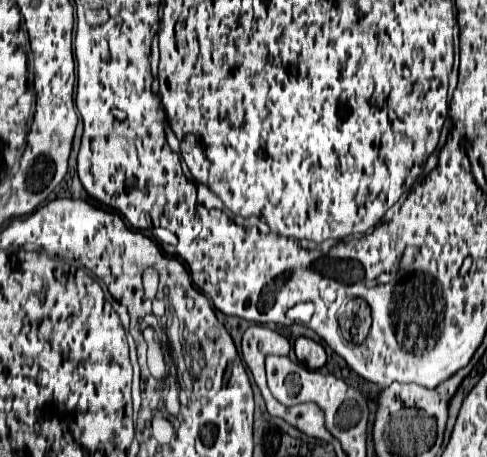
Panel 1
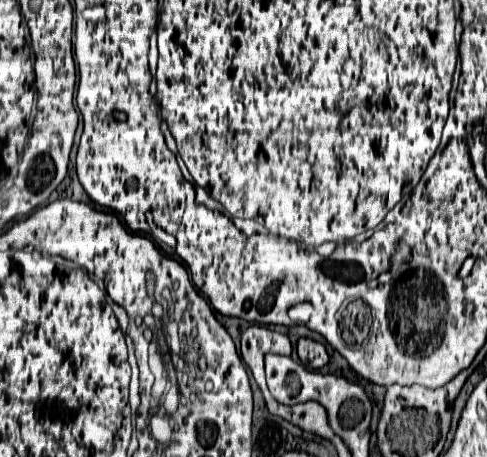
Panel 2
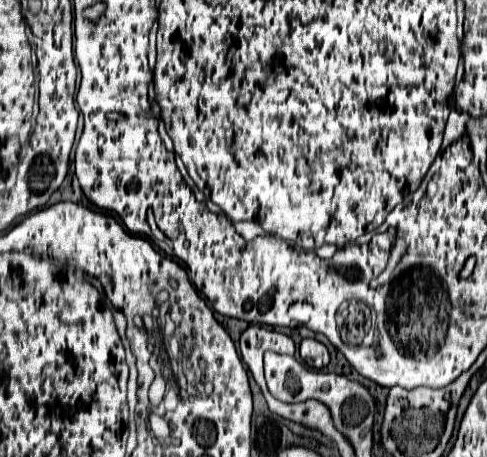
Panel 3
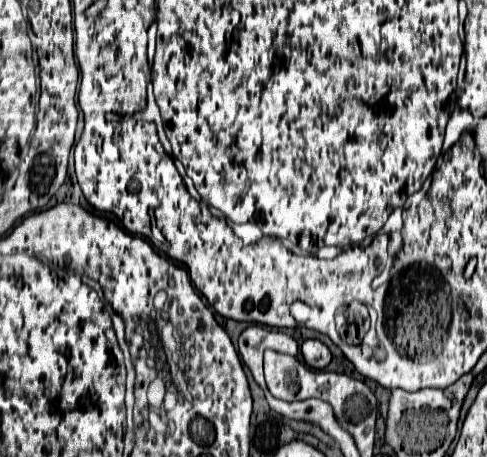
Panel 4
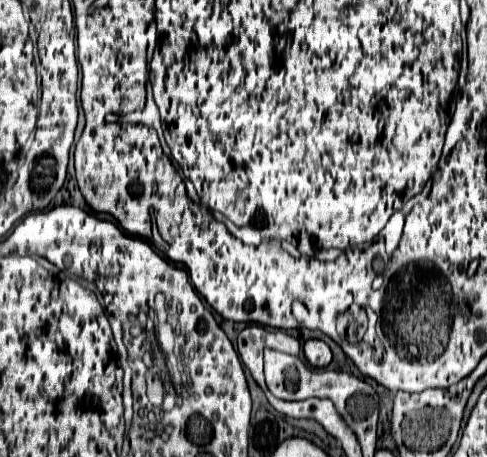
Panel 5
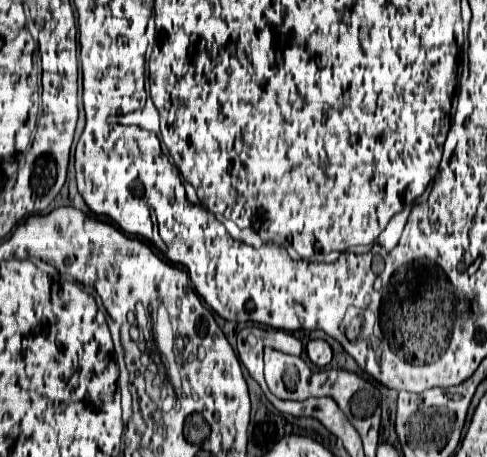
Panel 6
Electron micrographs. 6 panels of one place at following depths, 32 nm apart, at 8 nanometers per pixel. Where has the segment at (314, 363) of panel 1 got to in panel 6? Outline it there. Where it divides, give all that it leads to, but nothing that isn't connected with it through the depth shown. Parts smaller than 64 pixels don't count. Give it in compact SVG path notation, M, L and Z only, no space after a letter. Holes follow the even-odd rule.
M310 340L306 344L306 354L308 354L310 362L316 364L316 366L320 366L320 368L328 366L330 360L332 360L332 348L324 340Z

